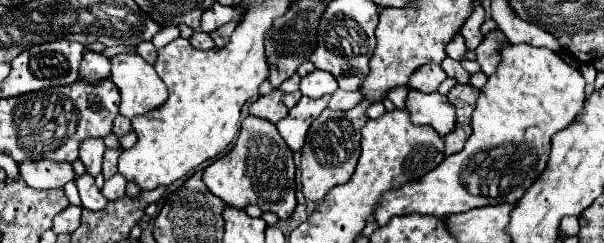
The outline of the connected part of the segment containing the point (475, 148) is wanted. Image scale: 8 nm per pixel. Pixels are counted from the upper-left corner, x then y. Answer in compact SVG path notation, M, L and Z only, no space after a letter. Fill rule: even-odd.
M523 42L505 46L501 50L497 72L487 76L487 82L477 98L477 106L473 112L473 134L465 142L465 148L459 154L447 156L435 170L431 170L423 178L409 182L399 190L389 190L387 194L383 194L383 198L379 198L379 206L375 206L373 210L377 224L385 226L393 216L405 216L413 212L451 216L499 202L517 202L545 170L549 160L551 136L559 130L565 130L581 112L585 102L583 88L585 80L581 72L569 66L559 54L551 52L549 48L535 48Z

